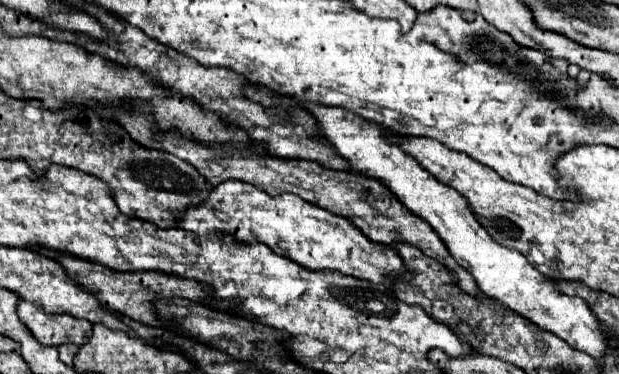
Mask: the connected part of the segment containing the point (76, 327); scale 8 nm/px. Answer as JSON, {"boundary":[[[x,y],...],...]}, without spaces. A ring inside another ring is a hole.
{"boundary":[[[19,300],[17,316],[45,346],[61,346],[67,342],[81,346],[91,336],[89,320],[81,320],[71,314],[45,314],[41,308],[25,300]]]}

